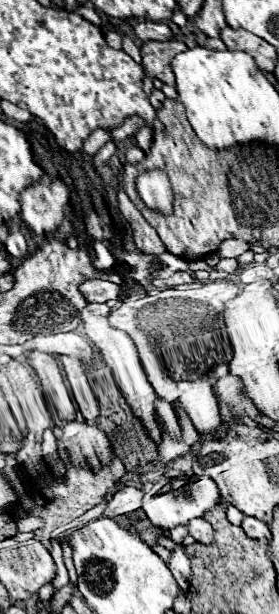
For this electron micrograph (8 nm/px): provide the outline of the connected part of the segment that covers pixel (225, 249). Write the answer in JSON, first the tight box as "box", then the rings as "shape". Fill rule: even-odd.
{"box":[214,238,250,258],"shape":[[[228,238],[228,240],[224,240],[224,242],[216,248],[214,256],[218,256],[218,258],[238,258],[238,256],[244,254],[248,248],[250,248],[248,242],[236,240],[236,238]]]}

